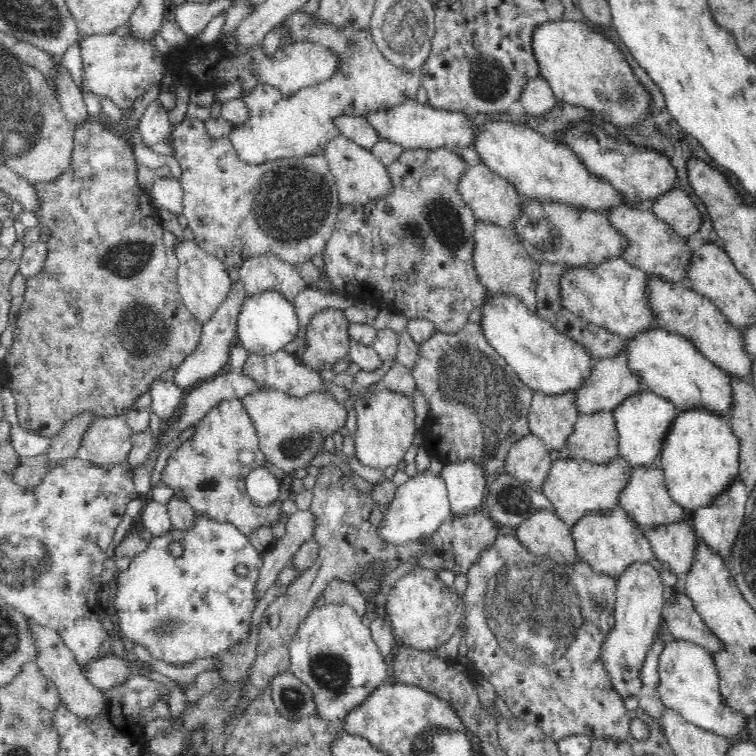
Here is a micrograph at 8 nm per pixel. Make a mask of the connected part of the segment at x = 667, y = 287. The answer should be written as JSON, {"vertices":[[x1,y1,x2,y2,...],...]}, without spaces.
{"vertices":[[651,275,647,294,651,298,652,311,659,316,659,326,688,340,706,357,732,376,752,384,754,358,747,350,746,338,709,298,692,289,686,282,674,283]]}

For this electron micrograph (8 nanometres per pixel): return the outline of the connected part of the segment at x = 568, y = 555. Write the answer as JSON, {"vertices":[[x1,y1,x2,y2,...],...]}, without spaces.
{"vertices":[[546,510,524,521,512,533,528,552,538,558,550,558,572,568,581,560,571,529,553,510]]}

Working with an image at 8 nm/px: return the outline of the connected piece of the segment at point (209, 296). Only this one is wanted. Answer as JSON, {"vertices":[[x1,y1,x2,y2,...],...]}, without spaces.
{"vertices":[[196,240,179,242,175,254,179,260,177,283,183,304,196,323,203,325,213,318,231,288,228,270,218,257,206,253]]}

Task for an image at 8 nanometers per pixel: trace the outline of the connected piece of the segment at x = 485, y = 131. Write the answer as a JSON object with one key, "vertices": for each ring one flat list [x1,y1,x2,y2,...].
{"vertices":[[490,121,479,126,474,149,488,169,508,180,524,201,572,206,574,210,592,210,609,214,620,206,650,209,652,201,631,202,620,188,600,175,592,174,571,146,546,137,522,122]]}

